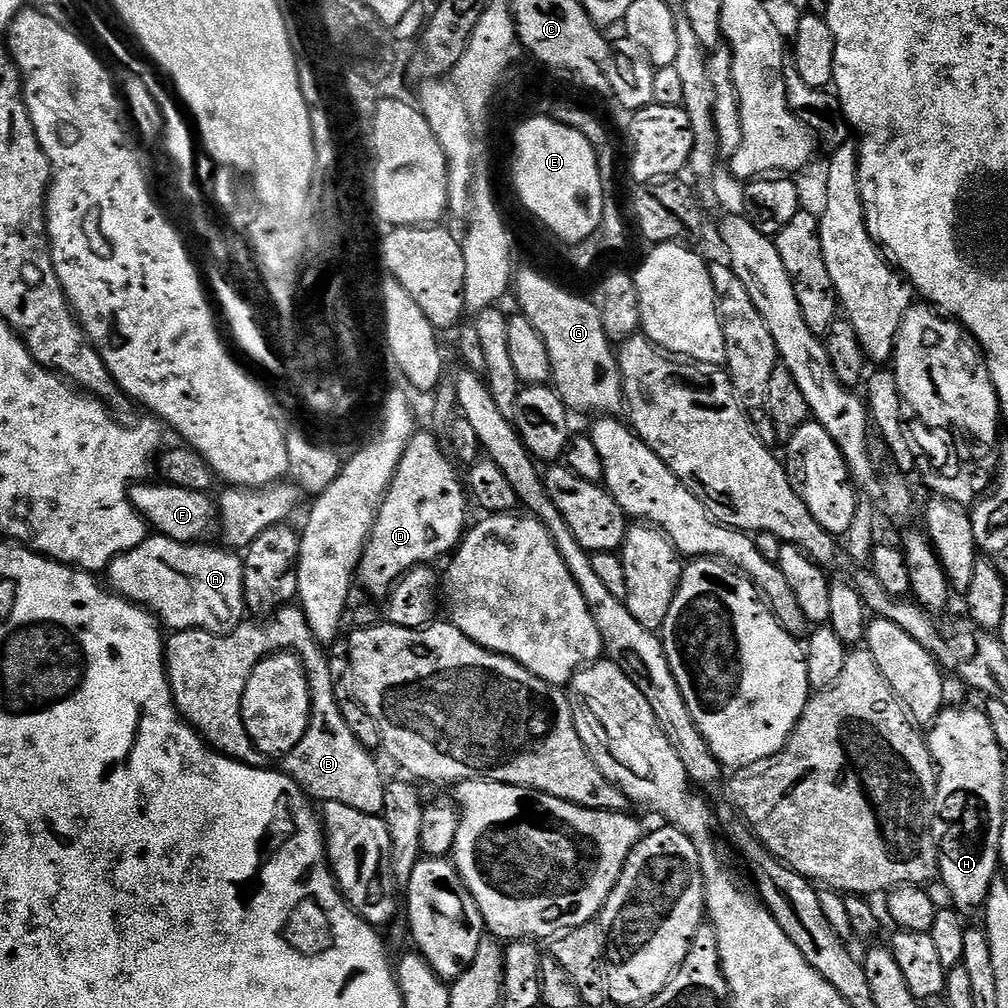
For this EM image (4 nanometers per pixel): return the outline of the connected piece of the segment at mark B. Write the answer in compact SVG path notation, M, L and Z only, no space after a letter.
M289 606L279 609L263 623L248 623L241 623L227 636L195 628L172 632L167 637L164 665L168 667L168 681L176 709L200 733L209 748L242 764L265 767L266 759L252 744L243 724L243 694L247 680L260 660L272 653L291 650L307 665L312 688L312 719L304 740L282 760L284 775L299 782L313 801L342 802L354 806L354 810L362 810L362 814L380 816L384 811L386 780L380 777L380 768L372 757L375 755L354 738L350 726L346 726L346 718L342 718L341 697L336 696L332 668L324 657L325 649L316 641L306 622L304 611L298 606Z

